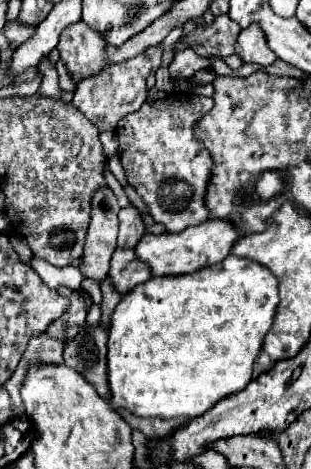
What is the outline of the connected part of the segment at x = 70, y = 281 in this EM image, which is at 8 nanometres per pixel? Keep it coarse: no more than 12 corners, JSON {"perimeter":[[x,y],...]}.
{"perimeter":[[32,259],[32,267],[50,289],[82,291],[78,267],[54,267]]}

